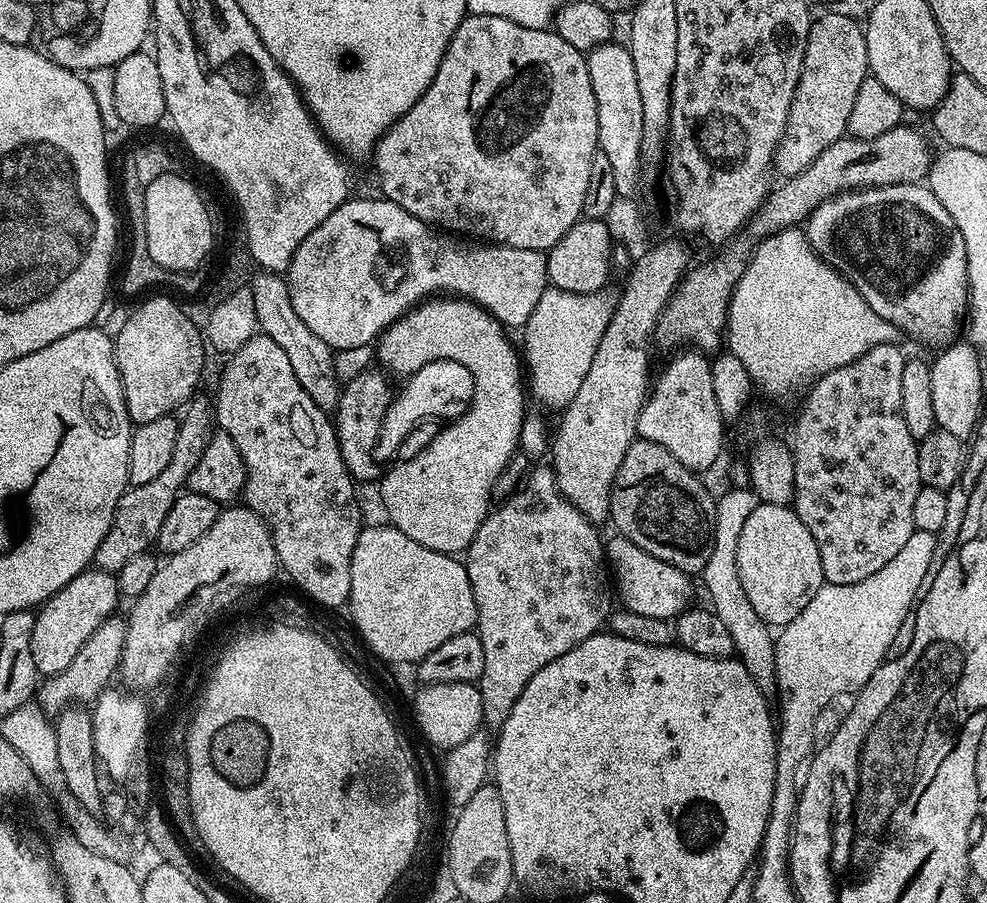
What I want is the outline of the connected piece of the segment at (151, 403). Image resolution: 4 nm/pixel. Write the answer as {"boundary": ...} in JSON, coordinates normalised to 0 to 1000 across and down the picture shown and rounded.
{"boundary":[[[158,328],[155,332],[147,334],[143,341],[138,341],[130,350],[130,355],[122,363],[122,369],[117,369],[116,384],[118,386],[118,409],[122,411],[122,425],[126,429],[126,444],[128,445],[128,454],[130,455],[131,466],[135,471],[147,470],[148,467],[156,467],[156,463],[164,463],[165,461],[177,457],[178,451],[189,449],[191,444],[200,437],[199,429],[203,425],[203,415],[207,412],[207,388],[209,389],[209,377],[205,371],[204,364],[197,357],[188,352],[184,348],[182,337],[179,333],[169,332],[166,328]]]}

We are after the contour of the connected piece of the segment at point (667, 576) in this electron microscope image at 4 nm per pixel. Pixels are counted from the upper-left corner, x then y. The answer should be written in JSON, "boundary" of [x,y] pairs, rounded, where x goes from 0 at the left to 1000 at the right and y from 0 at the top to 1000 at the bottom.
{"boundary":[[[620,594],[613,601],[613,619],[620,635],[627,666],[629,662],[629,670],[635,677],[681,687],[700,670],[701,647],[696,635],[655,614],[632,594]]]}

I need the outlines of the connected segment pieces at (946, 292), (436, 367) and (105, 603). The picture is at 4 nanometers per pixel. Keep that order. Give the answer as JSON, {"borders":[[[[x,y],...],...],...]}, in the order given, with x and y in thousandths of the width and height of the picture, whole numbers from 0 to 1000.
{"borders":[[[[935,203],[850,213],[819,238],[813,256],[827,282],[865,316],[886,348],[940,381],[956,383],[966,375],[965,358],[974,353],[981,331],[979,277],[958,228]]],[[[441,399],[426,406],[424,411],[414,415],[414,421],[409,430],[402,433],[398,440],[396,450],[392,452],[391,461],[387,467],[387,476],[384,477],[380,489],[378,508],[383,514],[394,513],[402,501],[403,494],[412,481],[424,468],[434,465],[447,464],[452,461],[459,465],[466,461],[475,449],[480,439],[480,419],[476,410],[467,402],[459,399]]],[[[86,631],[40,670],[30,707],[30,720],[34,720],[37,745],[48,751],[67,742],[67,738],[75,733],[75,724],[83,720],[87,707],[91,707],[103,688],[119,677],[118,668],[123,668],[123,664],[122,651],[118,648],[114,635]]]]}

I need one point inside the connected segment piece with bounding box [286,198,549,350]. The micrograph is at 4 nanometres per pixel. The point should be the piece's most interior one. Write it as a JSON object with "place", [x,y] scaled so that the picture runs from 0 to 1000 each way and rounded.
{"place":[375,291]}

